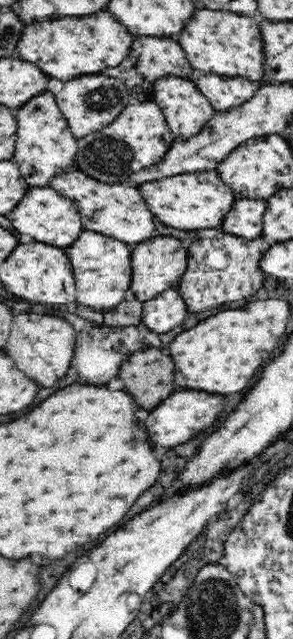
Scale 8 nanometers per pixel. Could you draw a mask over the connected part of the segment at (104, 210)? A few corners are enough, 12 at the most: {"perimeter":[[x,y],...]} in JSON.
{"perimeter":[[77,166],[48,186],[77,204],[83,228],[139,244],[157,234],[137,186]]}

